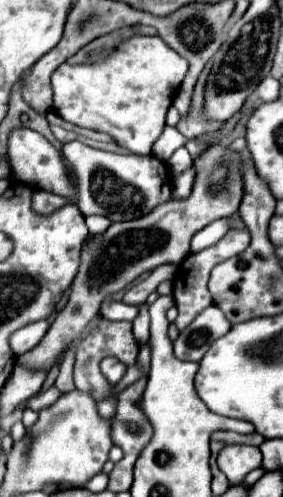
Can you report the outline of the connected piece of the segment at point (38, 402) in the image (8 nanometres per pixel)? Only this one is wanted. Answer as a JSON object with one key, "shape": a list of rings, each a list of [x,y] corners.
{"shape":[[[51,386],[51,388],[47,388],[45,392],[33,396],[27,406],[29,406],[29,408],[35,408],[35,410],[43,410],[43,408],[51,406],[59,396],[61,396],[61,392],[59,392],[55,386]]]}

